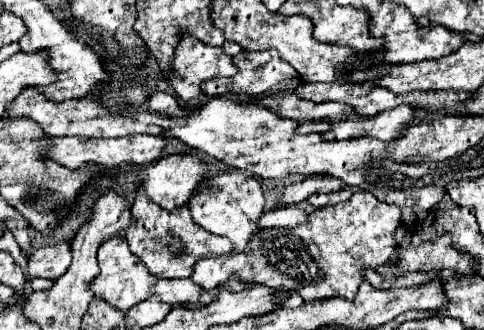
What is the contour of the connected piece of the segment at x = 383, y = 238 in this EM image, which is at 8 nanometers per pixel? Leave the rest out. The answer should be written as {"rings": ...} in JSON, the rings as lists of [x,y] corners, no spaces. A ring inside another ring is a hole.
{"rings":[[[356,192],[350,200],[340,202],[336,206],[320,208],[308,216],[308,220],[298,228],[264,228],[248,248],[236,256],[222,254],[222,256],[202,256],[194,264],[192,282],[202,286],[206,292],[212,292],[216,286],[228,282],[230,276],[238,276],[244,282],[260,282],[268,284],[270,288],[288,288],[298,292],[304,300],[320,300],[320,298],[344,298],[354,300],[358,294],[358,286],[364,280],[362,270],[371,268],[376,270],[388,262],[390,254],[396,250],[394,228],[400,224],[402,214],[398,206],[386,204],[376,200],[370,192]]]}

